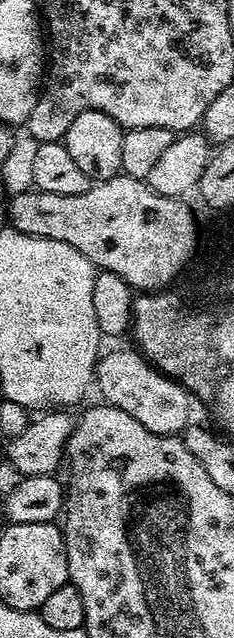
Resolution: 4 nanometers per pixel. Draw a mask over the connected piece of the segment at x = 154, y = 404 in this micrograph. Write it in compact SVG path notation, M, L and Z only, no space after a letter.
M135 348L116 349L113 353L107 353L97 360L94 378L95 388L100 388L100 393L104 396L101 398L107 404L126 411L126 415L134 415L134 419L138 419L142 427L155 433L176 435L189 424L190 394L183 385L178 385L172 378L165 377Z

